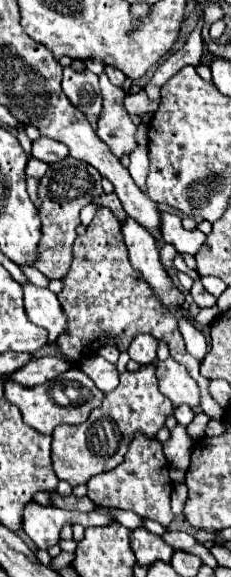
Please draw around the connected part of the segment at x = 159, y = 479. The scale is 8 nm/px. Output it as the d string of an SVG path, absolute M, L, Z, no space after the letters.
M137 435L131 441L125 461L121 465L117 465L107 473L101 473L99 477L93 477L87 483L87 497L91 497L91 501L95 501L97 505L129 509L145 519L153 519L163 527L167 527L173 519L173 513L169 507L171 487L173 487L173 481L169 477L169 463L163 455L163 447L157 443L157 439Z

